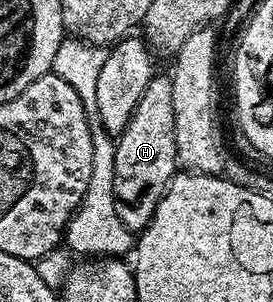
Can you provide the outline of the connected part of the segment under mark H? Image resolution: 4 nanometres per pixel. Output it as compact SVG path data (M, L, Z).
M155 76L151 78L144 96L140 96L140 104L136 104L136 112L132 114L128 128L117 135L114 144L116 216L124 220L131 232L146 229L179 166L172 84L169 77Z

